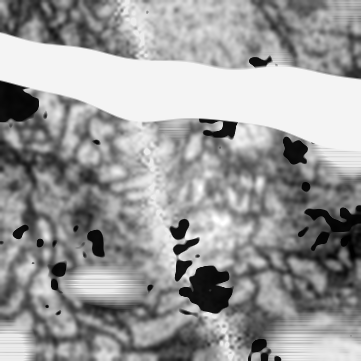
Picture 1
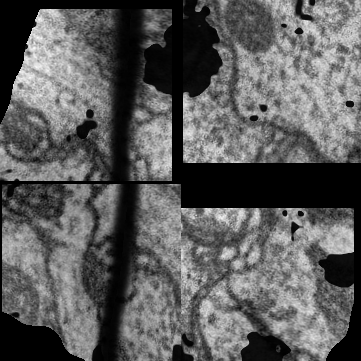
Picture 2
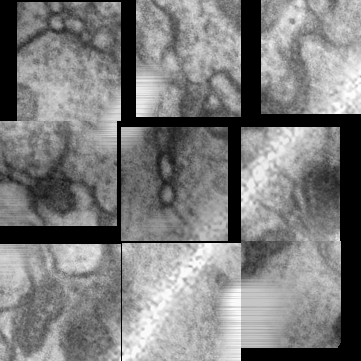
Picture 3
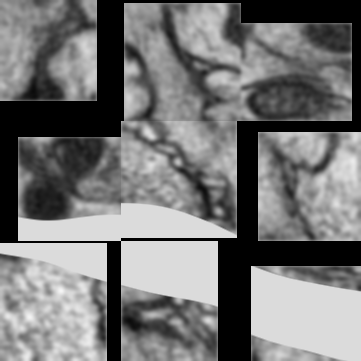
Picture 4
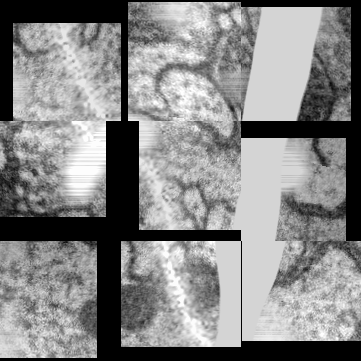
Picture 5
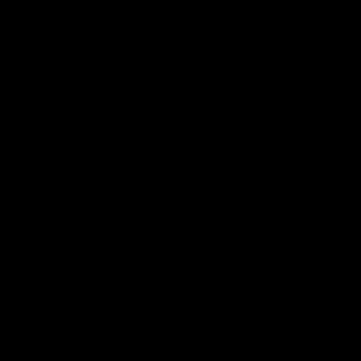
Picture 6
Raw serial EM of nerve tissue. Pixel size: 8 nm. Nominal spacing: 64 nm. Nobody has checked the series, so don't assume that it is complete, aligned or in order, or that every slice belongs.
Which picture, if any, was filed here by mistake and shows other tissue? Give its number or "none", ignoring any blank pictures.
1

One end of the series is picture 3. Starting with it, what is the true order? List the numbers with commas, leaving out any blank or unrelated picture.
3, 2, 4, 5

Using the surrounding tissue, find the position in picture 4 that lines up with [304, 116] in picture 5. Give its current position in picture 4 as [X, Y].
[256, 95]

